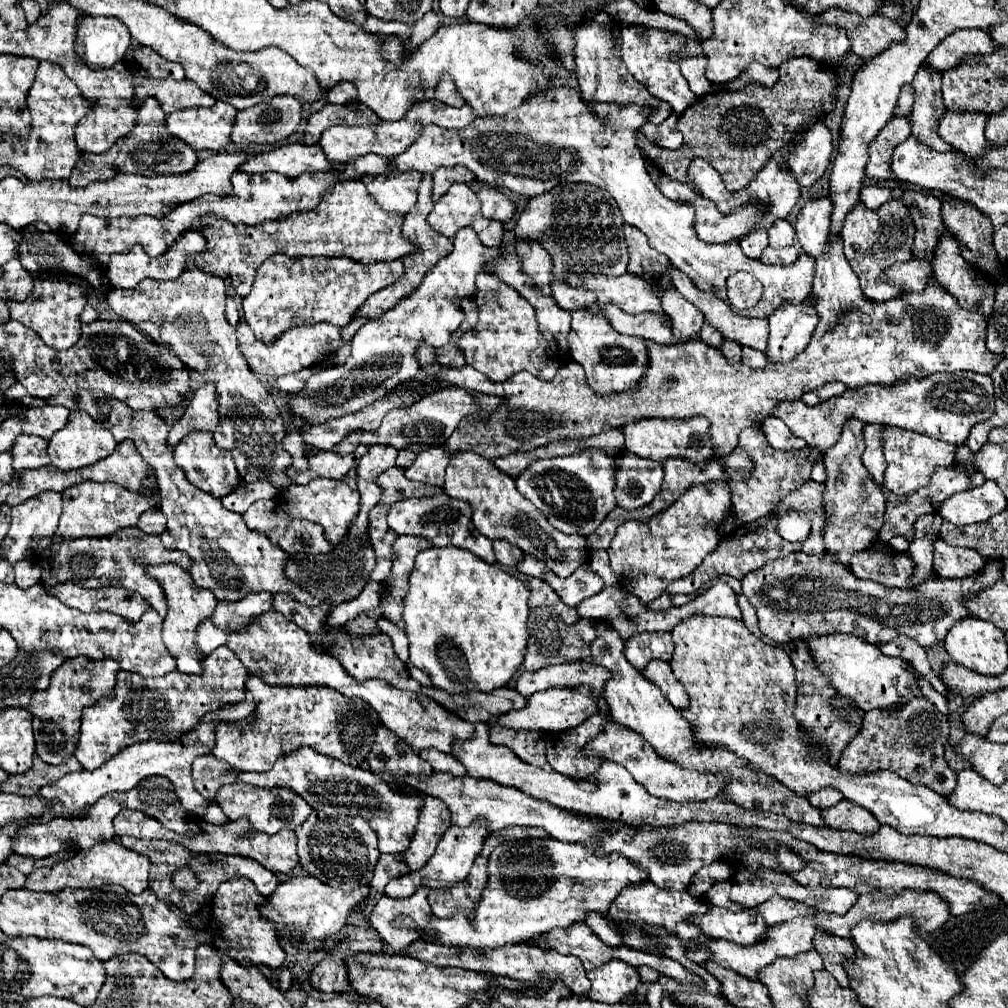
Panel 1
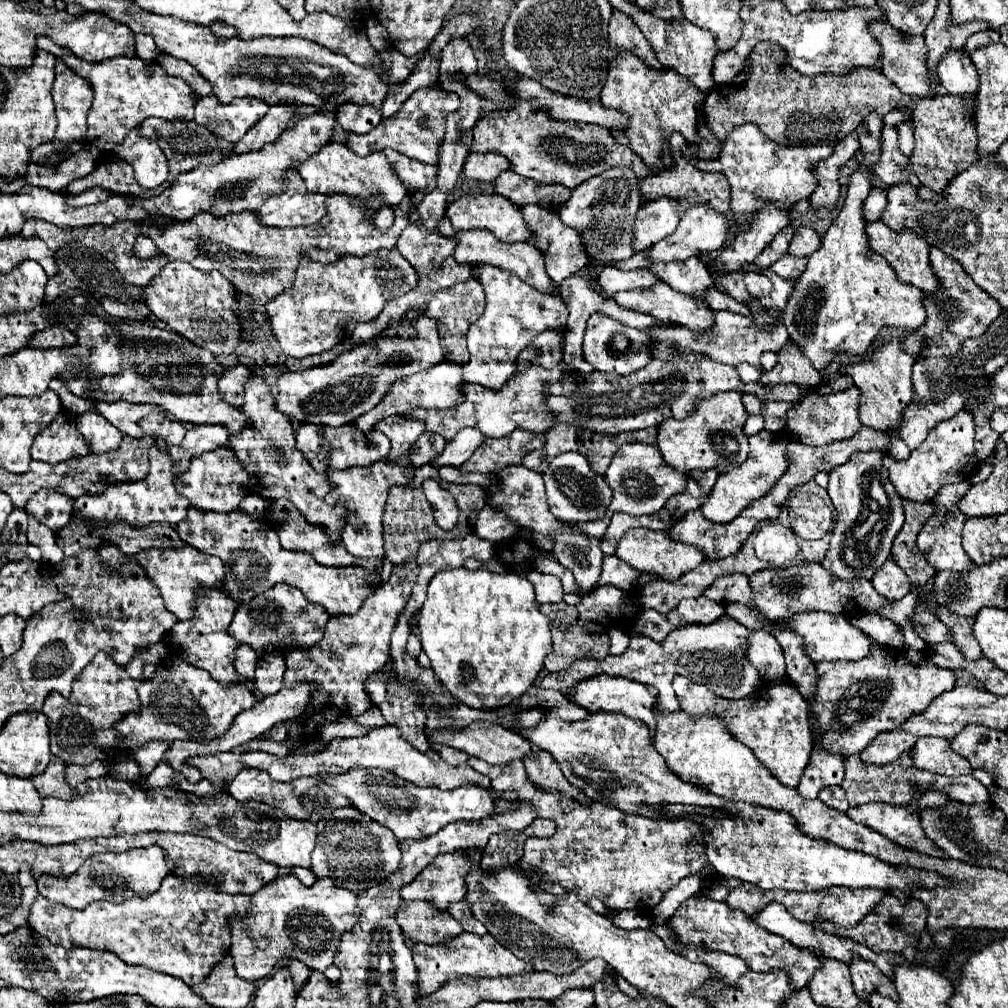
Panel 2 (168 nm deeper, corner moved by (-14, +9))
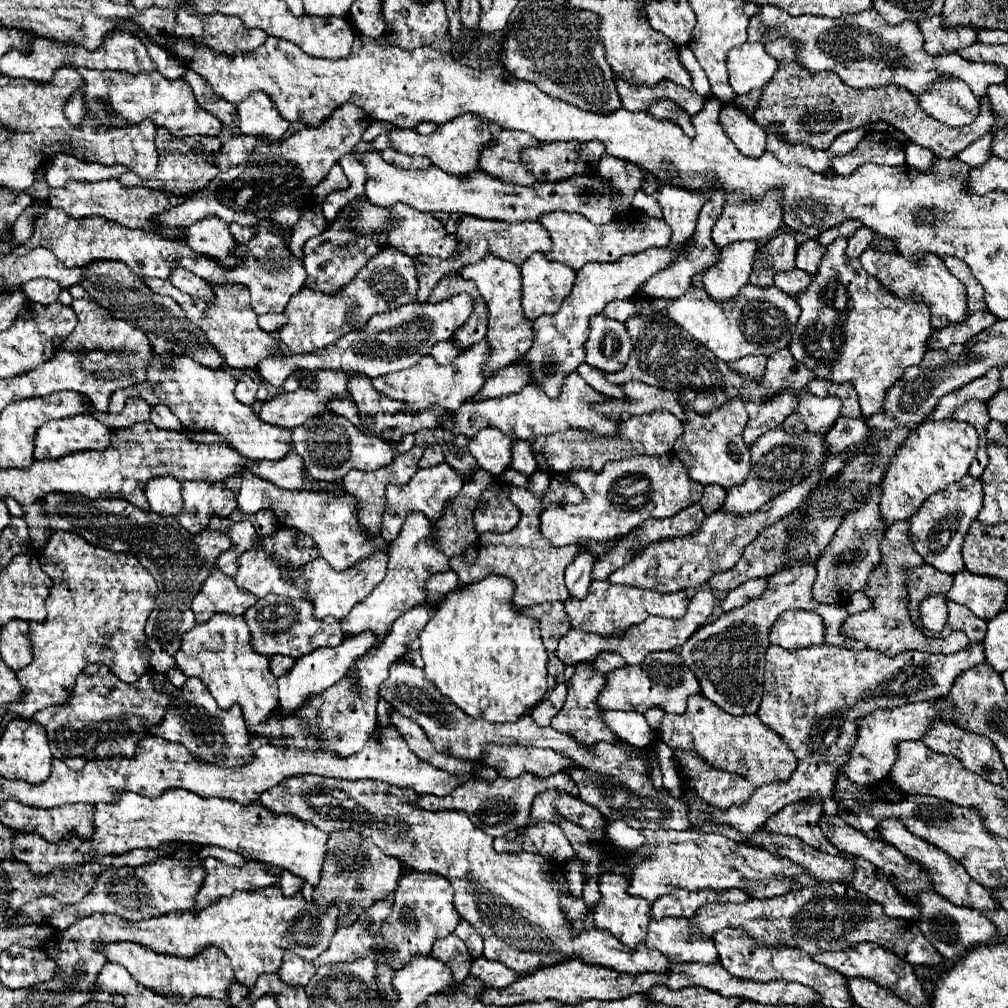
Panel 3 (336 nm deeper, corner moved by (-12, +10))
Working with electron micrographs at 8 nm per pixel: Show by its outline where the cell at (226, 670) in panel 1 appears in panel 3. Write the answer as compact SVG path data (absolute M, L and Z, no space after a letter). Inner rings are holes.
M187 678L181 694L173 702L173 708L169 708L165 720L157 724L157 728L153 728L153 734L169 742L183 744L195 758L207 764L233 768L249 764L255 756L255 752L247 748L251 738L247 734L241 708L229 708L229 712L221 710L213 696L209 696L209 690L205 690L201 680L197 678Z

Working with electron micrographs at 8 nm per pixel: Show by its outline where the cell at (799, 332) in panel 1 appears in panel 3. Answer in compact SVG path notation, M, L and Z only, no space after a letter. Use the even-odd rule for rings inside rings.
M783 392L781 396L765 402L745 402L749 420L743 430L743 440L747 446L753 446L759 436L773 428L783 428L785 418L793 408L797 408L797 398L791 392Z

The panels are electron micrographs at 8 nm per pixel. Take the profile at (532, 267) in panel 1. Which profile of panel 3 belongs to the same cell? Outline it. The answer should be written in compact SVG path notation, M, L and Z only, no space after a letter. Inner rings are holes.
M633 210L629 218L621 218L605 226L595 226L585 216L569 212L549 212L541 216L539 222L543 228L547 228L553 242L553 250L545 258L567 264L573 270L579 270L587 262L615 262L625 254L645 252L649 248L665 248L671 240L671 228L663 220L637 210Z

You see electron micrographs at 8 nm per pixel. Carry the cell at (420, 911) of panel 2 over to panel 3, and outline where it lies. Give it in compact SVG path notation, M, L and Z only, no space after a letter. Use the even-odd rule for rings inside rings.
M455 934L445 938L445 940L437 940L437 946L433 946L433 958L437 958L439 962L447 962L451 968L451 974L453 974L453 982L449 984L449 990L463 982L465 976L469 976L470 967L473 958L465 944L461 942L461 938L457 938Z

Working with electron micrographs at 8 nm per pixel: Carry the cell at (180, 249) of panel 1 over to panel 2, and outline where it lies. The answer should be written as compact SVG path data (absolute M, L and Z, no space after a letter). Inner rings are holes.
M139 235L139 237L135 239L135 255L137 255L141 261L149 261L149 259L159 257L159 251L157 251L155 243L153 243L147 235Z

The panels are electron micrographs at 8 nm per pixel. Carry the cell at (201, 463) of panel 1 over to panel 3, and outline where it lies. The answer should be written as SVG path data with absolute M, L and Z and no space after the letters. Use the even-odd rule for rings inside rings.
M183 482L183 508L177 514L179 524L191 534L203 532L213 516L227 518L237 508L235 494L225 484Z

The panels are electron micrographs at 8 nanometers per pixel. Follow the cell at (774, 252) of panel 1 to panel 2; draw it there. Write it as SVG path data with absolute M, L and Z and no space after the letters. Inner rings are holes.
M787 253L785 257L781 257L777 263L771 265L771 269L781 275L781 277L793 277L793 279L799 279L799 275L803 273L807 265L807 257L795 257L791 253Z

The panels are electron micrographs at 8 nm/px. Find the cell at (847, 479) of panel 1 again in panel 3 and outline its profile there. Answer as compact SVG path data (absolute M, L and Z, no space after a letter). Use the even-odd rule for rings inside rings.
M873 488L873 496L869 496L869 500L865 500L857 512L851 512L845 518L845 524L841 524L837 536L825 550L825 556L821 556L821 564L817 564L817 580L813 584L813 600L819 604L845 606L853 592L865 588L869 572L873 572L873 568L879 564L879 544L881 536L885 534L885 528L881 528L881 516L877 516L879 496L881 488Z

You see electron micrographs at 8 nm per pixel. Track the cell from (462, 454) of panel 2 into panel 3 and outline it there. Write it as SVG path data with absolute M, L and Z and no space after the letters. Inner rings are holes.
M485 428L469 440L469 450L483 470L493 476L501 476L511 466L511 446L515 440L519 440L515 434Z

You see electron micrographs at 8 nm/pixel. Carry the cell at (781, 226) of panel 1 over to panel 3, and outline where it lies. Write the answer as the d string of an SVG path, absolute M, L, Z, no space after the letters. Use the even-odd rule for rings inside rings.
M805 240L797 248L797 268L805 270L807 274L817 274L817 268L821 264L821 258L825 254L825 248L821 248L815 240Z

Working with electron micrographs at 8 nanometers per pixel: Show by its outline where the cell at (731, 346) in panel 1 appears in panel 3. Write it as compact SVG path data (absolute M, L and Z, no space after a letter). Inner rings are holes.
M735 398L729 400L725 406L713 410L709 416L699 416L689 410L687 416L689 422L685 424L685 432L677 440L673 452L679 456L681 464L685 464L689 476L693 476L693 480L701 482L703 486L717 484L725 490L743 484L751 470L749 448L743 442L743 426L747 424L745 404Z

